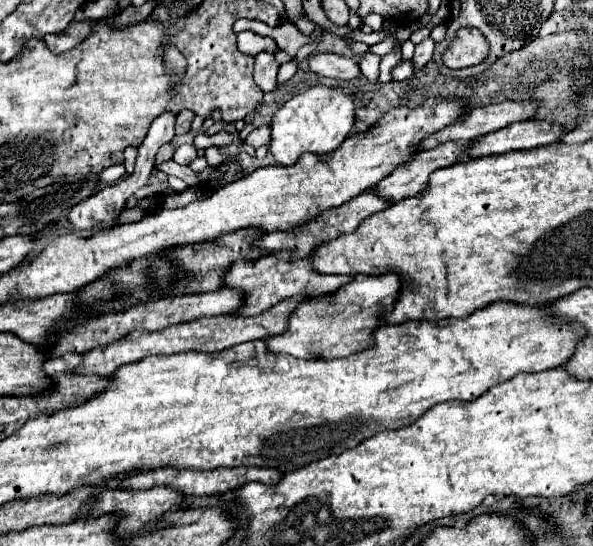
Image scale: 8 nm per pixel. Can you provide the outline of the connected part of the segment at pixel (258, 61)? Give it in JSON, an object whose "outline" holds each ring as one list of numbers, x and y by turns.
{"outline":[[259,53,255,55,255,83,265,91,275,91,277,89,277,73,279,73,279,63,271,53]]}

